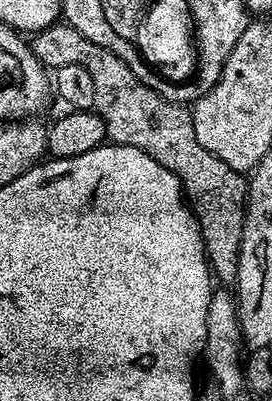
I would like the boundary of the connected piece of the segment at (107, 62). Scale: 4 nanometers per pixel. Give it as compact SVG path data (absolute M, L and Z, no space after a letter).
M65 21L53 23L51 27L45 27L43 31L37 32L33 36L32 46L36 57L43 65L61 65L63 63L79 63L88 69L88 74L92 77L92 85L96 88L96 101L93 110L97 111L99 117L106 126L106 138L109 142L119 143L132 149L140 149L140 153L148 153L152 161L160 161L164 169L168 169L182 182L182 189L189 206L194 212L194 218L198 221L198 228L202 234L202 240L206 246L206 261L215 280L219 284L234 285L238 281L238 258L240 257L240 245L242 244L242 234L244 233L244 221L246 220L246 196L248 194L248 179L243 172L232 169L220 161L200 141L196 141L196 129L194 128L194 116L183 104L168 101L160 93L156 93L116 53L88 41L84 33L80 33L76 28L71 27Z

